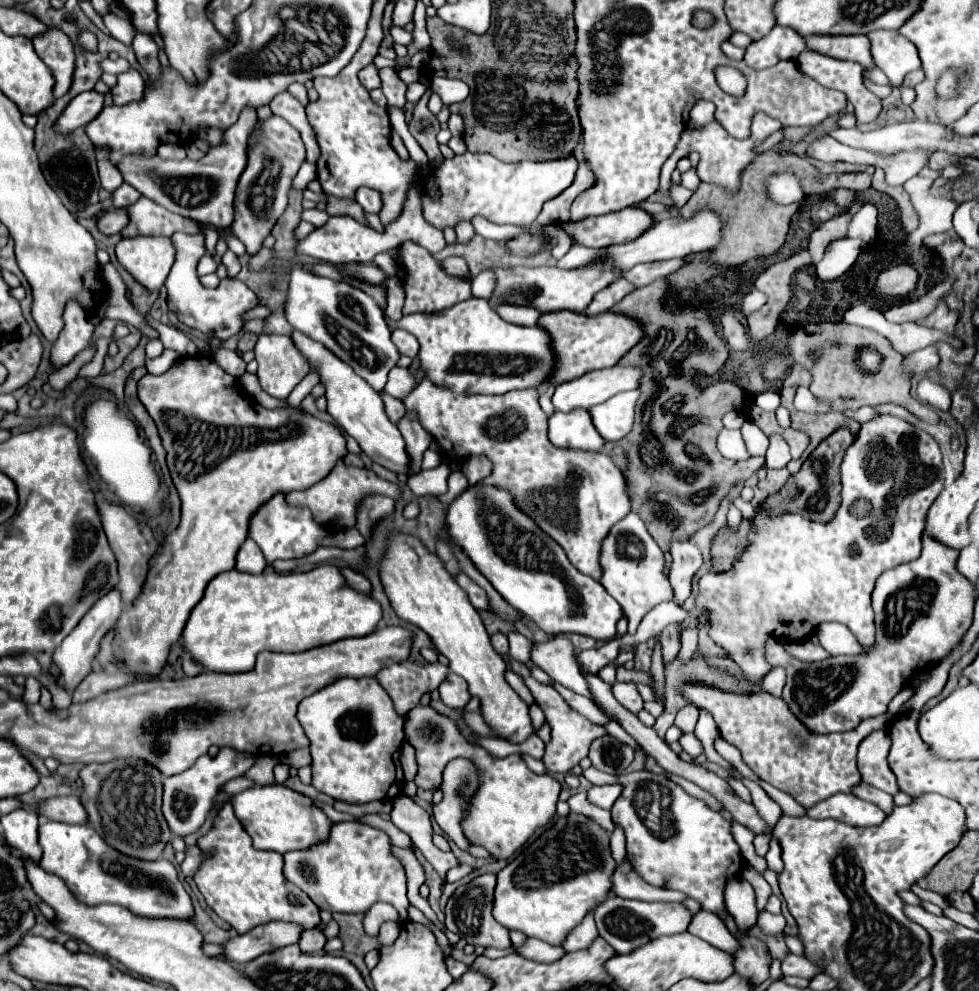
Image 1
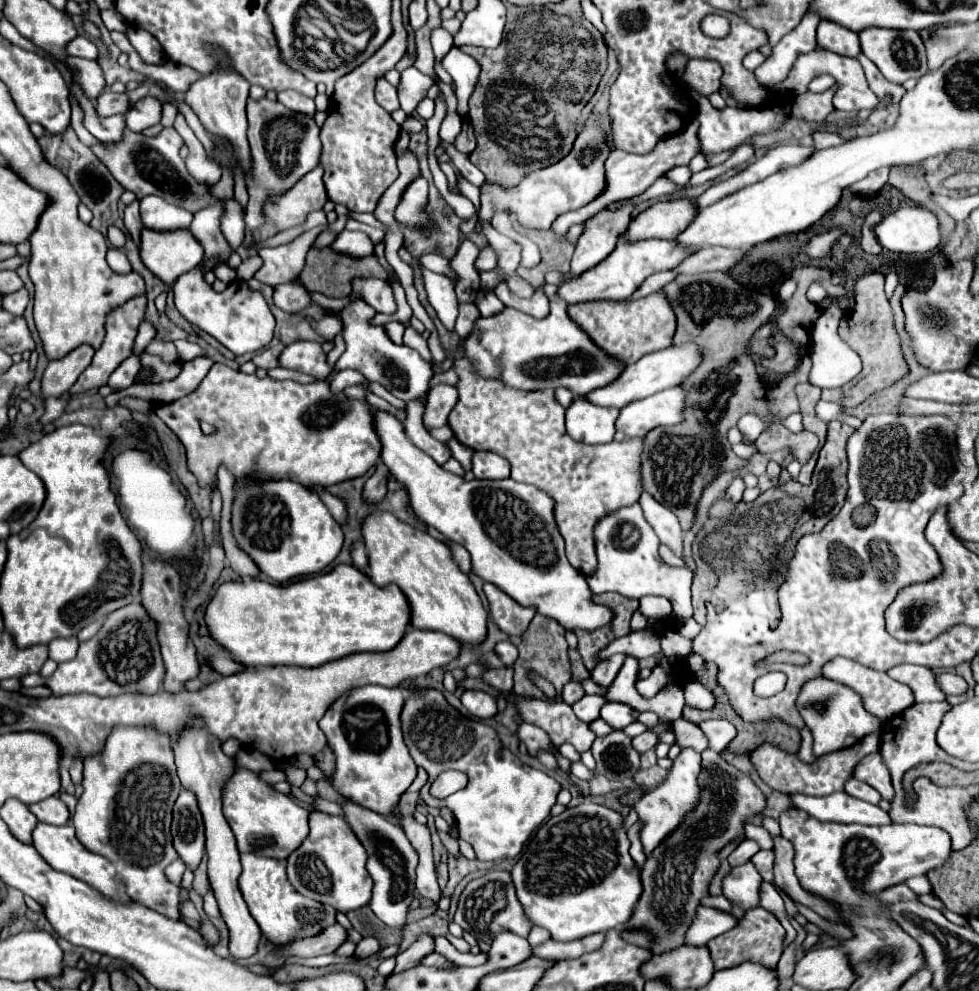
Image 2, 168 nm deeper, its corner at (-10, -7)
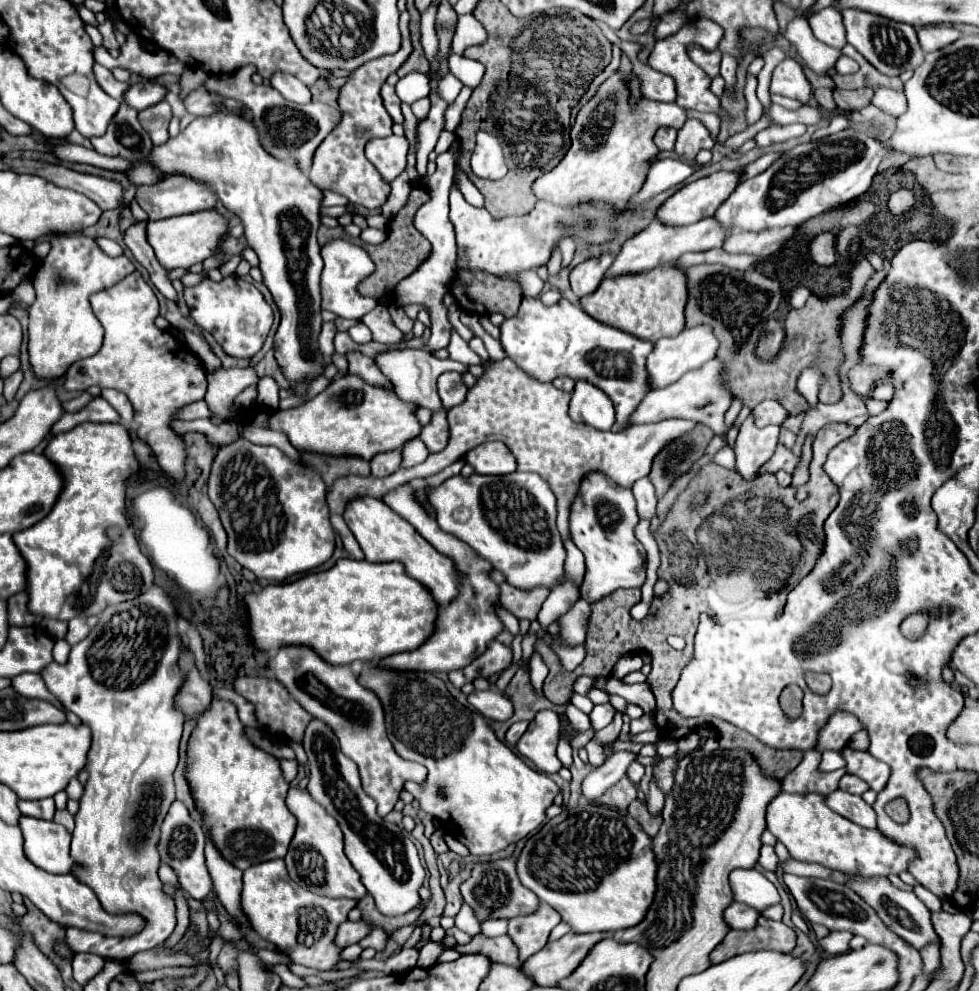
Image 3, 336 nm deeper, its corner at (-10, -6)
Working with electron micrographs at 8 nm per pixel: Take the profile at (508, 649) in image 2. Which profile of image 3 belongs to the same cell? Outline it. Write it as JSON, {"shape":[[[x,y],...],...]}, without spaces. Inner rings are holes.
{"shape":[[[491,642],[483,656],[479,656],[477,660],[473,660],[469,666],[461,670],[453,670],[449,674],[449,680],[455,688],[463,688],[467,682],[473,682],[479,676],[491,678],[493,674],[503,672],[511,664],[511,658],[513,658],[511,648],[503,646],[501,642]]]}

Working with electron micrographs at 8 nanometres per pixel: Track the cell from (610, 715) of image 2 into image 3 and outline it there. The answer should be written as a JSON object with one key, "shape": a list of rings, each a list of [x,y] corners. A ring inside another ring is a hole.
{"shape":[[[599,704],[599,706],[595,706],[595,708],[591,710],[591,714],[589,714],[593,732],[609,726],[609,722],[613,720],[613,714],[615,714],[615,708],[609,706],[609,704]]]}

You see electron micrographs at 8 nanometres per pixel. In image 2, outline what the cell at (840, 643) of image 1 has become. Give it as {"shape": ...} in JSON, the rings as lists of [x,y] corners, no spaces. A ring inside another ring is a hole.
{"shape":[[[900,664],[891,667],[887,675],[899,683],[909,685],[915,695],[915,703],[929,703],[929,701],[943,701],[945,693],[941,693],[935,685],[935,673],[931,669],[914,664]]]}

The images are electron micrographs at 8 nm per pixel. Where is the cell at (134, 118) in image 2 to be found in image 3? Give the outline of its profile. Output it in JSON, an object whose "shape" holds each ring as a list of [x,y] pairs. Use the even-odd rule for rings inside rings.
{"shape":[[[159,102],[139,112],[139,122],[149,134],[153,144],[165,144],[169,140],[169,132],[167,132],[169,120],[171,120],[171,106],[167,102]]]}

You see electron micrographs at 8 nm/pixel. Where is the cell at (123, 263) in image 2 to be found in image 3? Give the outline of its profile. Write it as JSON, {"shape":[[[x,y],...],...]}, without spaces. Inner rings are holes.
{"shape":[[[100,237],[96,239],[99,247],[109,256],[120,256],[123,254],[122,247],[115,241],[106,238]]]}

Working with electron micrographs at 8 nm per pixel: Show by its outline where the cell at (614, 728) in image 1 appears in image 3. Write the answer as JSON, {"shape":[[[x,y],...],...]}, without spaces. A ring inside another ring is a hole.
{"shape":[[[573,704],[565,706],[565,714],[567,714],[567,718],[569,718],[569,722],[573,724],[575,730],[589,730],[589,718],[587,718],[587,714],[577,710]]]}

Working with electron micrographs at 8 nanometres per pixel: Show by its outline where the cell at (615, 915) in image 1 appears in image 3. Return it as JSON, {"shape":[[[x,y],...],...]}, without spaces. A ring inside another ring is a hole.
{"shape":[[[733,902],[727,910],[725,910],[725,922],[733,928],[733,930],[749,930],[757,924],[759,912],[741,904],[741,902]]]}

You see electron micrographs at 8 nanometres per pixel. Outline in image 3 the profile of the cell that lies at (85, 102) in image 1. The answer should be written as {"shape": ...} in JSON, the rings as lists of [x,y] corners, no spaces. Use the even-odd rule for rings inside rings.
{"shape":[[[141,80],[127,90],[125,102],[135,110],[145,110],[149,106],[155,106],[155,102],[163,100],[165,96],[167,96],[167,86],[155,80]]]}

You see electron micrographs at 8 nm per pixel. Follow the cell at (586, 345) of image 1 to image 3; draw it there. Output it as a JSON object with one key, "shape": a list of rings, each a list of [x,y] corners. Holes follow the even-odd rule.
{"shape":[[[675,262],[661,264],[645,274],[621,274],[621,278],[603,278],[601,286],[581,298],[581,308],[595,320],[621,328],[641,340],[657,342],[665,336],[675,336],[685,328],[685,270]]]}

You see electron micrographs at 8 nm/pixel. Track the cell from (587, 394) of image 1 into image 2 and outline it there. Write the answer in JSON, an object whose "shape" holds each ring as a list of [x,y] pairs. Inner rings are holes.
{"shape":[[[683,343],[679,347],[667,347],[667,349],[643,355],[637,363],[629,365],[613,383],[609,383],[605,387],[599,387],[599,389],[593,389],[583,397],[587,401],[591,401],[593,405],[623,409],[631,401],[645,399],[645,397],[649,397],[657,391],[669,389],[669,387],[677,387],[699,363],[701,363],[701,353],[699,353],[699,347],[695,343]]]}

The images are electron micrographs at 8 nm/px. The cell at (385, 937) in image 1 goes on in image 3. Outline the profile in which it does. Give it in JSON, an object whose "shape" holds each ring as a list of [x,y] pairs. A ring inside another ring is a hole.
{"shape":[[[313,718],[303,734],[303,748],[309,758],[309,794],[339,822],[345,836],[345,854],[353,868],[361,874],[361,882],[375,898],[375,904],[385,916],[399,916],[413,910],[421,898],[419,888],[425,878],[415,844],[409,836],[377,814],[377,804],[361,786],[357,764],[347,758],[337,742],[337,736],[325,722]]]}

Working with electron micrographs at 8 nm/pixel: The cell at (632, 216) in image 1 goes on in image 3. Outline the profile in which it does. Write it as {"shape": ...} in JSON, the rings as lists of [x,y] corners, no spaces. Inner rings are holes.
{"shape":[[[733,170],[733,172],[713,172],[705,178],[699,178],[695,182],[685,184],[679,192],[675,192],[657,212],[657,220],[661,220],[663,224],[671,224],[671,226],[685,226],[685,224],[693,224],[701,218],[713,216],[715,210],[721,206],[721,202],[725,202],[725,198],[729,198],[729,194],[733,194],[733,190],[737,188],[739,180],[741,180],[743,170]]]}

